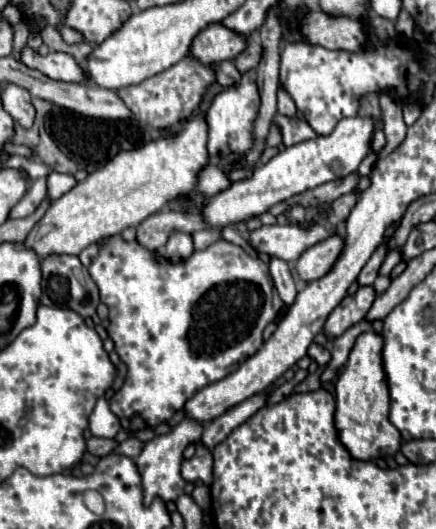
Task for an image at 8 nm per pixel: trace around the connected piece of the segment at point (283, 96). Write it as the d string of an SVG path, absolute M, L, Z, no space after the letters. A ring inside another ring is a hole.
M278 88L278 112L284 114L284 116L294 116L296 114L296 104L284 88Z

